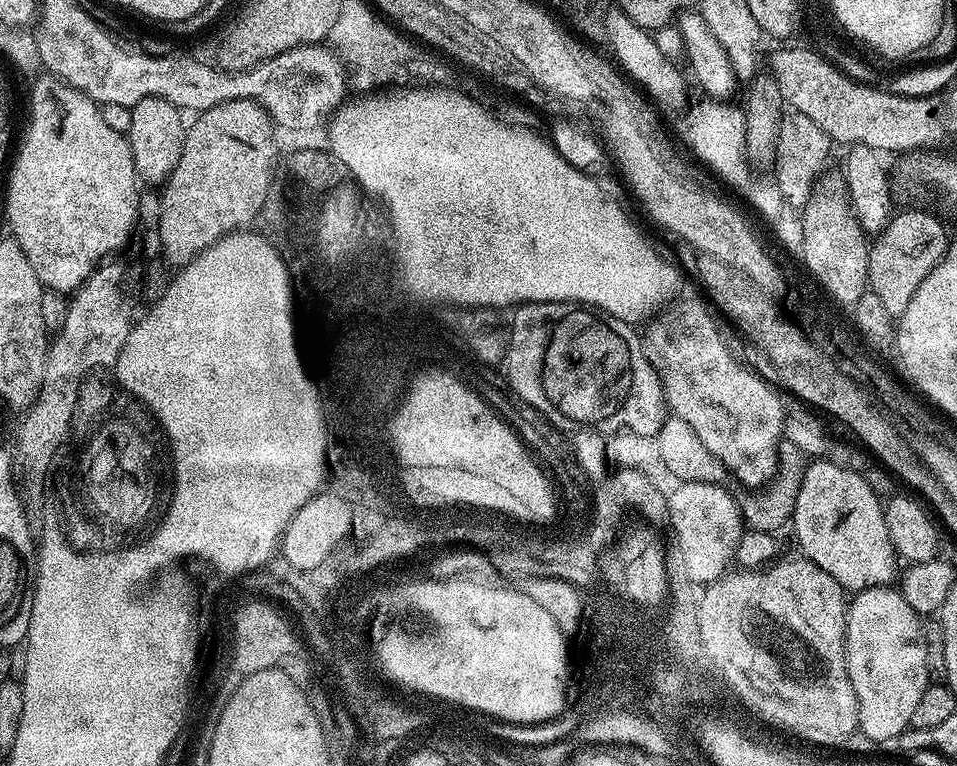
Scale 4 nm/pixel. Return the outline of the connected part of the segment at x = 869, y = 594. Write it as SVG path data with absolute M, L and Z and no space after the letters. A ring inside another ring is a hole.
M895 587L867 588L865 592L855 593L848 604L844 653L850 682L858 698L859 735L887 745L895 736L908 731L910 718L930 683L927 644L924 641L924 624L921 617L916 615L910 602L906 602L904 595Z

